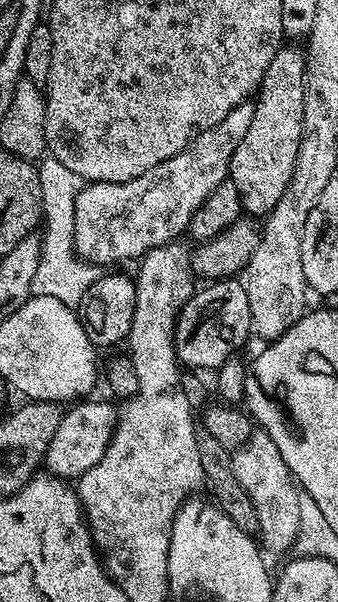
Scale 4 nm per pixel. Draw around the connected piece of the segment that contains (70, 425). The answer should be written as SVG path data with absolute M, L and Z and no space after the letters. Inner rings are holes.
M84 399L73 404L69 408L73 409L70 411L68 409L63 414L61 422L58 423L58 429L50 441L49 449L45 451L43 459L43 464L46 469L48 467L47 472L51 476L61 479L69 479L68 477L78 479L83 473L90 471L90 467L94 467L94 463L98 463L98 459L102 459L118 424L118 409L108 401L92 400Z

